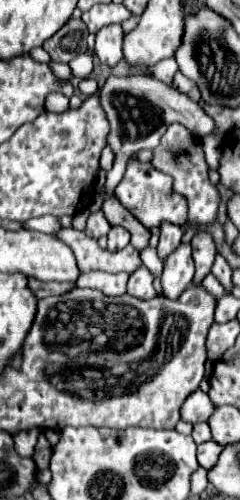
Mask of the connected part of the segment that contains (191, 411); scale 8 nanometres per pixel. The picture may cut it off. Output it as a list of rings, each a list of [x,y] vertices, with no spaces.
[[[196,389],[184,401],[184,405],[180,409],[180,417],[182,417],[182,421],[188,421],[188,423],[200,423],[200,421],[206,421],[208,415],[212,415],[212,411],[214,411],[214,407],[212,407],[212,401],[208,399],[208,395],[204,391]]]

